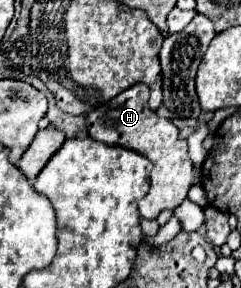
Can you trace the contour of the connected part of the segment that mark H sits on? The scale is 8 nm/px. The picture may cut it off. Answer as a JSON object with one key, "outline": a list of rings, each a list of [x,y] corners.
{"outline":[[[134,84],[110,102],[102,104],[94,112],[88,114],[88,132],[94,140],[104,144],[118,144],[130,150],[136,150],[152,160],[154,170],[150,172],[150,192],[140,200],[140,214],[142,218],[154,220],[160,210],[168,208],[174,210],[188,194],[190,186],[198,178],[198,170],[194,168],[192,160],[188,158],[188,144],[180,140],[180,130],[168,120],[158,116],[148,106],[148,86]]]}

